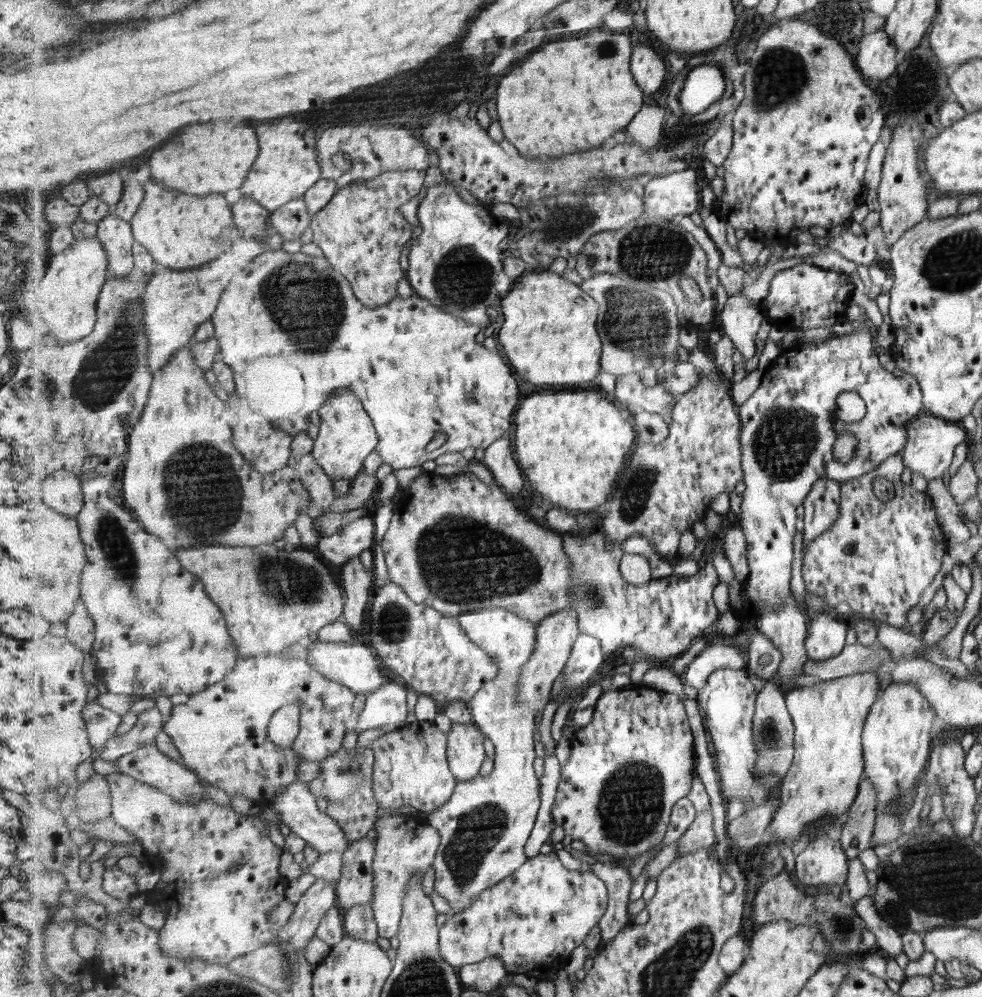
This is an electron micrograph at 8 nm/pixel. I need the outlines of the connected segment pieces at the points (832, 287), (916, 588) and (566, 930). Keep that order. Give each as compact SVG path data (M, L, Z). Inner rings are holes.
M800 263L794 267L777 271L769 283L769 293L759 305L761 312L775 324L781 327L787 326L789 330L805 330L812 328L831 329L843 319L843 313L847 310L848 302L854 290L854 282L848 273L839 273L820 266Z
M900 454L890 456L880 462L871 473L862 477L842 481L842 501L837 522L826 533L817 537L806 548L802 573L806 590L810 594L826 598L830 606L847 602L852 612L859 612L864 620L874 620L877 624L885 624L895 628L904 628L907 612L917 604L919 596L933 580L941 566L941 558L945 554L945 535L937 528L935 514L931 510L929 498L910 485L901 482L903 462ZM882 476L892 482L894 496L886 502L875 497L875 478Z
M552 850L549 854L531 858L510 877L475 897L474 904L469 908L449 917L440 930L440 951L443 958L457 970L489 957L501 957L511 975L528 974L536 979L551 977L567 966L573 950L585 942L595 926L599 926L609 901L608 886L599 875L592 870L568 870Z

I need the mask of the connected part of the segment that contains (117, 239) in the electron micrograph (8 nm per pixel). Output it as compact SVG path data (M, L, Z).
M116 205L111 206L110 213L98 222L97 236L108 254L109 276L122 279L131 272L137 272L133 264L133 242L136 238L132 223L117 216Z

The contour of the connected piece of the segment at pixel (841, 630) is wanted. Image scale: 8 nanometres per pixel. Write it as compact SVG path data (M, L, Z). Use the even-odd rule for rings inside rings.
M834 613L810 615L810 629L806 638L808 655L814 661L837 657L847 644L847 623Z

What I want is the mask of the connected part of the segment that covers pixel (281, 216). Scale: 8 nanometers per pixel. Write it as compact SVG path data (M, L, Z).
M298 198L272 213L271 222L284 240L299 240L301 234L312 226L312 214L304 198Z

